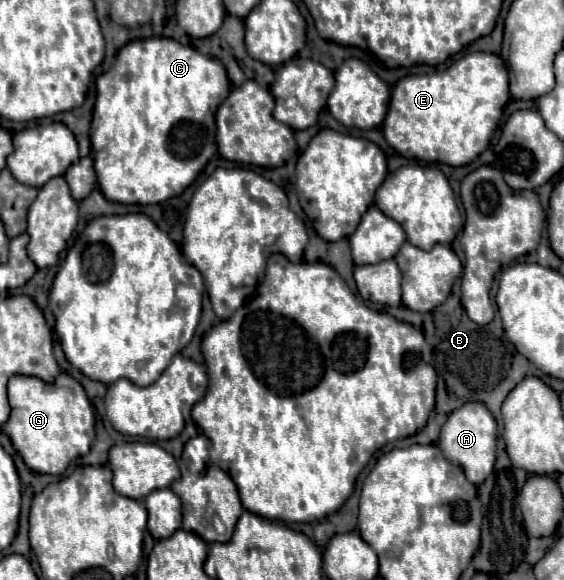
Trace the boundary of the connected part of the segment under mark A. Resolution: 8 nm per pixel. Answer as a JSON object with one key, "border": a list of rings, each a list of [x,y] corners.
{"border":[[[467,402],[449,414],[447,422],[441,428],[441,438],[437,444],[443,450],[445,458],[455,466],[461,466],[467,480],[479,486],[493,472],[495,440],[497,440],[497,424],[493,414],[487,410],[483,402]]]}

